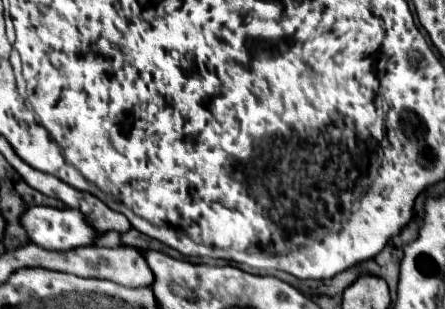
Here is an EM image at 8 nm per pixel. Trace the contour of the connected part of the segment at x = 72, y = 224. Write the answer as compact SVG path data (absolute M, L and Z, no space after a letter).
M31 207L23 213L21 223L29 239L45 249L69 251L83 245L93 245L97 233L85 223L75 209Z

